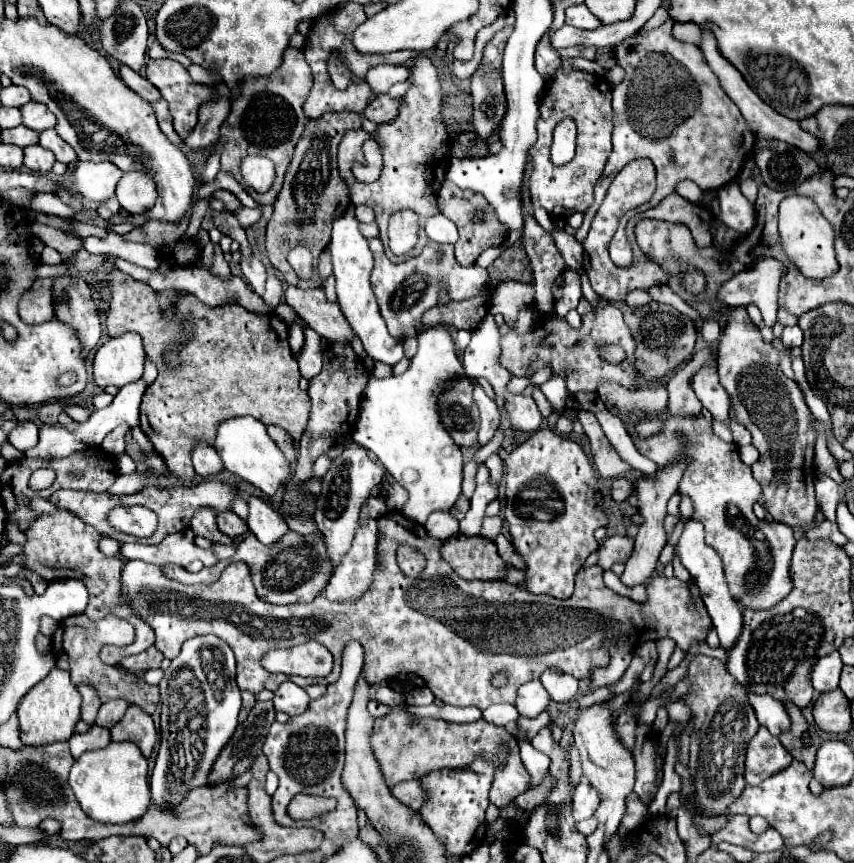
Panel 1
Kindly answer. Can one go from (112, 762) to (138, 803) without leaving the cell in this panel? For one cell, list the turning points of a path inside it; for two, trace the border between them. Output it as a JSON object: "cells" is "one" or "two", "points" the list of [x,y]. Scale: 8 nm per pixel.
{"cells":"one","points":[[116,786]]}

